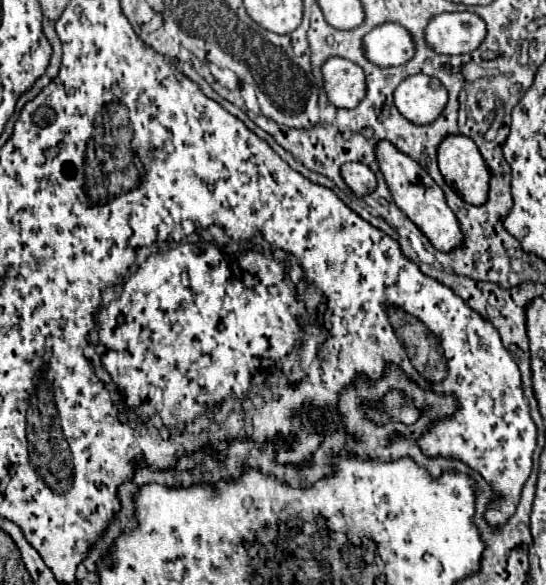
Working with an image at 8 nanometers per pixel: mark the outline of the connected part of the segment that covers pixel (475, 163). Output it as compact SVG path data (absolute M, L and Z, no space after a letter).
M447 135L437 151L437 163L441 169L441 175L445 177L445 183L449 187L453 187L453 191L457 195L463 197L463 201L471 203L471 205L481 205L487 199L487 191L489 191L489 167L485 163L485 159L481 157L477 145L473 139L469 139L467 135Z

